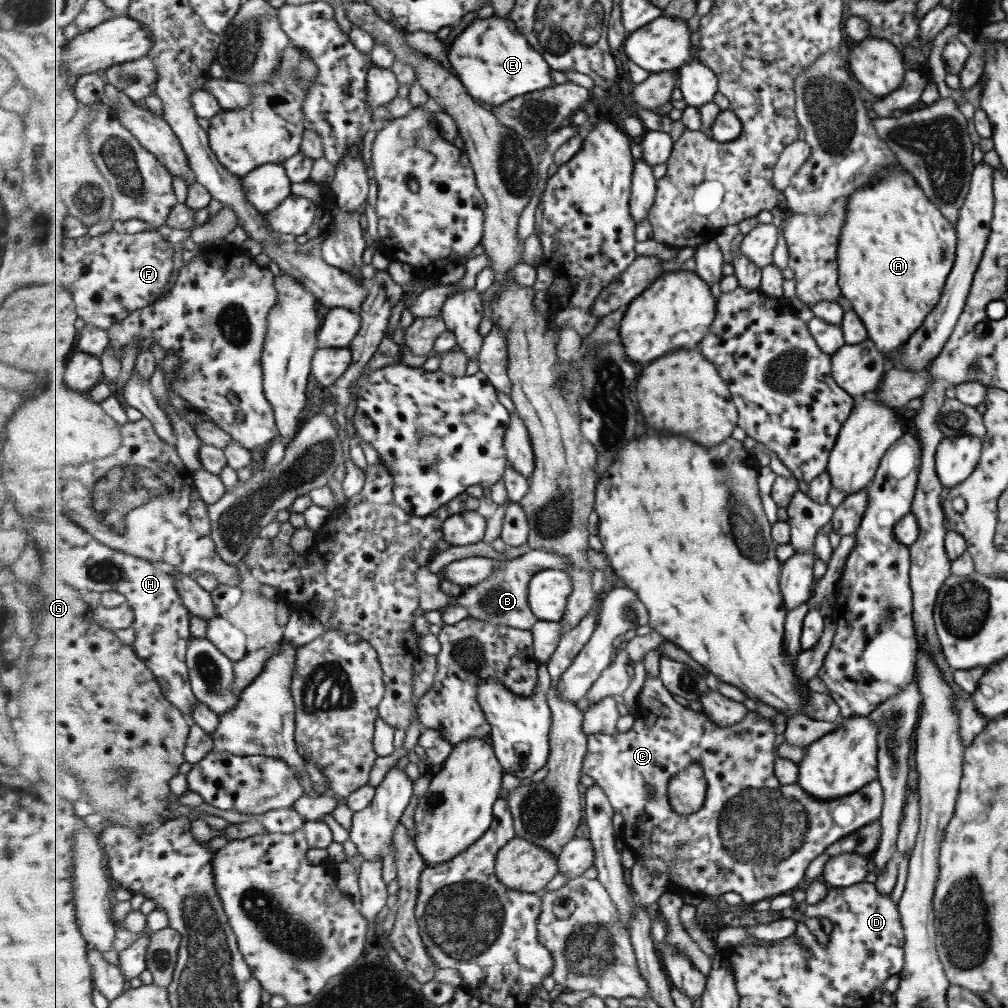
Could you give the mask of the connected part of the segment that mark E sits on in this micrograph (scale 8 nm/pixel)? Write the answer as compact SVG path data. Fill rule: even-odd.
M495 14L488 19L475 18L452 40L449 48L454 74L462 80L472 97L492 107L555 84L551 78L552 66L545 61L544 54L533 48L512 18L501 18Z

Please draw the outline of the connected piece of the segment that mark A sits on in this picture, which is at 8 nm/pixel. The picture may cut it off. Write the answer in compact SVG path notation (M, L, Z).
M902 167L890 168L890 170L880 170L876 176L863 186L859 187L853 194L847 197L848 203L845 209L845 232L841 233L841 252L836 252L836 263L841 264L841 288L840 295L849 300L851 310L856 312L861 322L867 330L867 338L876 345L880 353L890 350L900 349L902 344L921 326L923 319L931 312L937 304L946 276L951 270L953 259L955 258L956 232L948 220L933 207L933 204L925 198L924 192L917 186L914 178Z

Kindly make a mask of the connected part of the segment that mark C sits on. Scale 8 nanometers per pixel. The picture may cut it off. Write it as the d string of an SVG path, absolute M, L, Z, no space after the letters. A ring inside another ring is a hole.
M649 677L646 679L645 685L640 692L638 698L638 706L636 712L636 723L634 727L629 729L626 733L618 731L617 734L594 734L589 736L588 754L585 757L584 769L585 774L589 775L595 780L601 788L605 789L607 796L613 808L619 812L623 818L623 828L620 837L625 846L632 850L637 857L661 857L666 860L670 868L669 882L670 889L674 887L678 893L687 892L697 896L704 896L707 899L719 901L726 892L734 892L742 897L745 904L765 900L765 898L772 899L783 895L783 893L791 890L801 888L806 872L809 868L813 858L819 856L829 844L839 841L848 833L878 820L882 807L882 788L876 781L872 780L865 784L859 791L852 792L851 795L837 797L836 799L819 800L813 798L801 786L785 785L776 775L776 760L778 754L775 754L775 728L770 719L759 717L755 711L751 711L740 723L733 726L717 726L702 710L691 710L688 706L682 706L673 698L673 693L665 685L663 678ZM693 763L700 764L703 767L704 773L708 780L708 794L706 801L701 810L695 814L685 816L679 814L675 808L672 807L671 797L669 797L668 788L671 786L671 780L678 772L685 771L687 767L691 767Z

